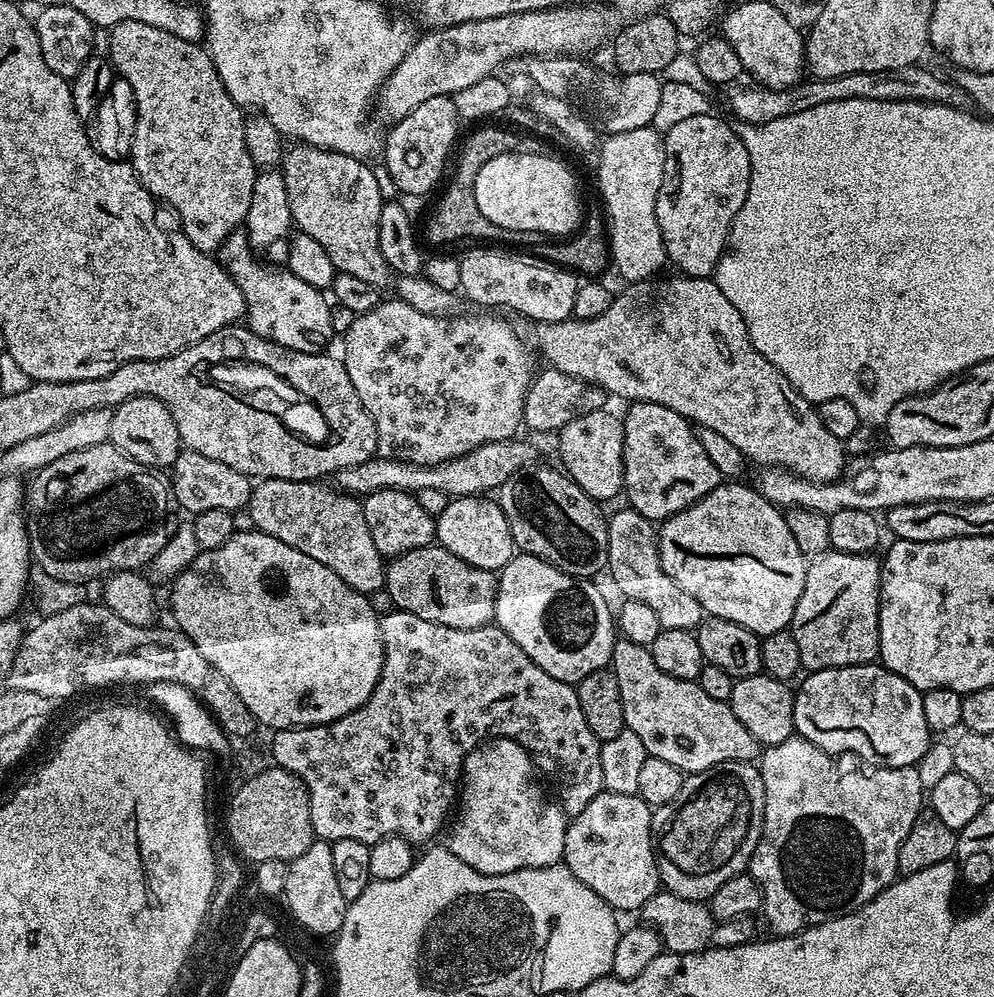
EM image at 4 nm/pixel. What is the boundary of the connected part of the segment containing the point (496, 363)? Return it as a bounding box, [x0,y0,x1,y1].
[342,298,534,464]

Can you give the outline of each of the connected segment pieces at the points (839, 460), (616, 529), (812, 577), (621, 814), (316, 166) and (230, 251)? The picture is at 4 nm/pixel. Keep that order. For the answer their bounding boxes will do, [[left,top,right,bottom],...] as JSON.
[[531,274,846,484],[607,506,706,630],[790,550,881,669],[564,791,661,913],[282,144,390,289],[218,230,334,351]]

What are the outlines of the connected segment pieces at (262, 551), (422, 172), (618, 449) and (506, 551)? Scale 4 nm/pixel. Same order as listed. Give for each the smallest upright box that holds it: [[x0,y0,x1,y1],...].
[[171,530,384,730],[382,96,458,196],[560,410,624,502],[435,495,514,573]]

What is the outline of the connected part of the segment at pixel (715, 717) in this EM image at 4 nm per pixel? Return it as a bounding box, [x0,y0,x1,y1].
[610,638,762,774]

